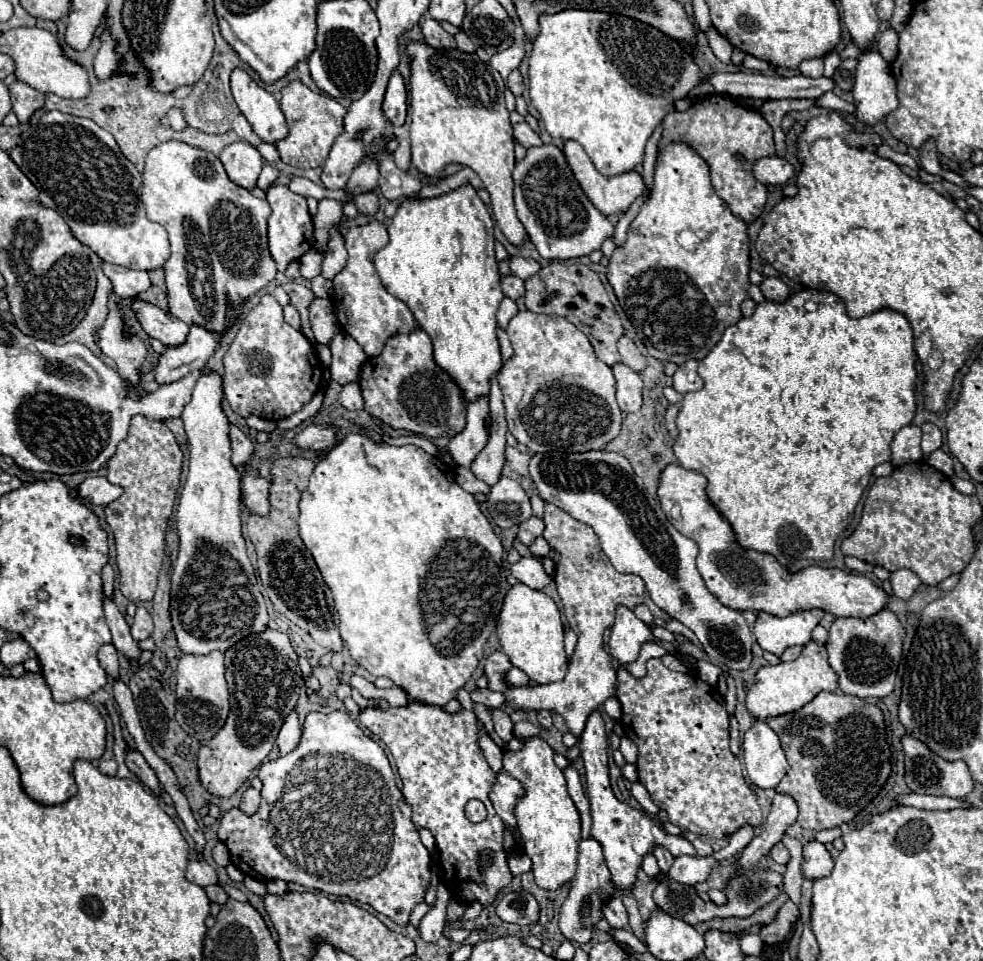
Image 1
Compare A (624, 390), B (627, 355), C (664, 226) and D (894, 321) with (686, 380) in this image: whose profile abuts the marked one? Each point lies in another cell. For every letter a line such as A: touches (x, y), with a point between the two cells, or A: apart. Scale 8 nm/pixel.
A: apart
B: apart
C: touches (688, 360)
D: touches (701, 379)

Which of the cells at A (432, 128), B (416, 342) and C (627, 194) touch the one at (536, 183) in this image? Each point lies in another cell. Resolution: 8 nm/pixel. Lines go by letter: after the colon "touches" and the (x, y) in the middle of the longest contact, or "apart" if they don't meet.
A: touches (514, 203)
B: apart
C: touches (580, 185)

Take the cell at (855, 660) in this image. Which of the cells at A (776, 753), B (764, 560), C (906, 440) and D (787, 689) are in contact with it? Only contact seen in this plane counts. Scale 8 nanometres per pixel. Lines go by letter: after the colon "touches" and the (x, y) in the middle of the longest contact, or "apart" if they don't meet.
A: apart
B: touches (861, 617)
C: apart
D: touches (832, 667)

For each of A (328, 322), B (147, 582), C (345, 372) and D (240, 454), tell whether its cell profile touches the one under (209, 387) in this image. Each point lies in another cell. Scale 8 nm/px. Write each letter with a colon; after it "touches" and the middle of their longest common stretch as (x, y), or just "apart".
A: apart
B: touches (175, 505)
C: apart
D: touches (231, 449)

